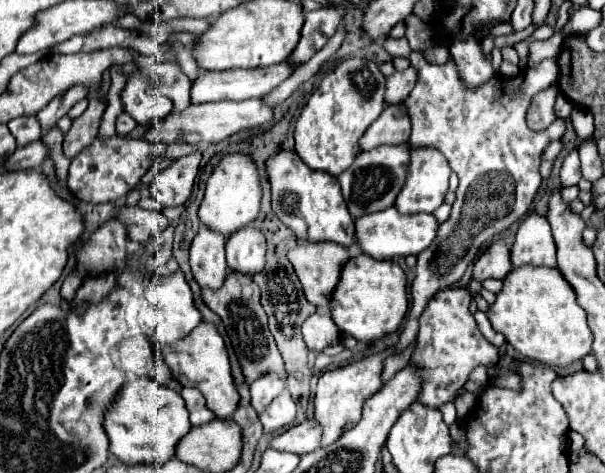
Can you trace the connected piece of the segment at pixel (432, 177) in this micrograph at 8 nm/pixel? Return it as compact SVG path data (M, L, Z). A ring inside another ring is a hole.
M412 148L408 182L394 202L396 210L402 214L436 210L444 202L450 172L446 158L438 150Z

